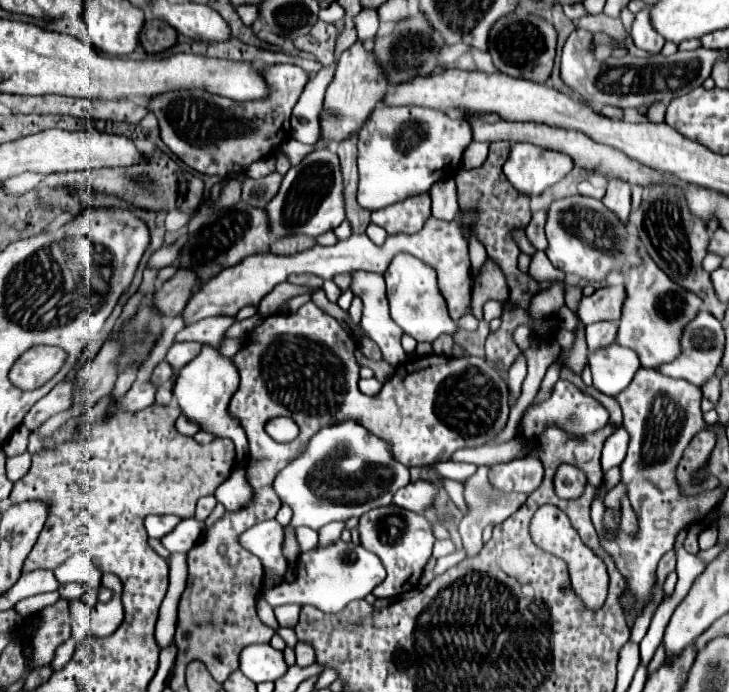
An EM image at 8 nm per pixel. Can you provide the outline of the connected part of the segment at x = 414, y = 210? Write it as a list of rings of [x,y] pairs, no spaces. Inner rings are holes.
[[[410,196],[398,204],[372,212],[372,222],[382,226],[388,234],[414,234],[430,216],[430,196]]]

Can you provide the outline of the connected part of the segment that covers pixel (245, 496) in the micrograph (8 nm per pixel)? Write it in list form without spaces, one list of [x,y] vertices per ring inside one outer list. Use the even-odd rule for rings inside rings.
[[[236,468],[226,482],[222,482],[216,490],[216,500],[226,506],[226,510],[242,510],[254,496],[250,482],[246,480],[246,470]]]

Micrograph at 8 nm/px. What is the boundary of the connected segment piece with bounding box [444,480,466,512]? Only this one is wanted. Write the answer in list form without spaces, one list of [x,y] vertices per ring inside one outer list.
[[[444,480],[444,488],[446,488],[446,492],[450,494],[452,502],[454,502],[462,512],[466,512],[466,504],[464,504],[464,498],[462,498],[462,484],[460,484],[460,482],[454,482],[454,480]]]

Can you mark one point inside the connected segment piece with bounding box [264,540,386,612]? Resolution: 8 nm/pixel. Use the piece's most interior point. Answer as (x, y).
(329, 578)

